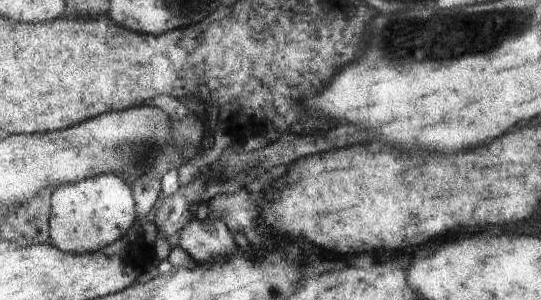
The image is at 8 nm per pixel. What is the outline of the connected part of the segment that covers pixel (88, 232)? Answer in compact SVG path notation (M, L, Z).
M107 174L107 176L97 176L91 180L83 180L77 184L63 186L61 190L55 192L53 196L53 218L50 220L52 232L52 244L61 250L76 253L98 253L106 246L115 244L123 236L129 236L127 230L133 228L131 224L135 222L135 203L131 196L131 188L127 186L127 180L123 180L117 174Z

